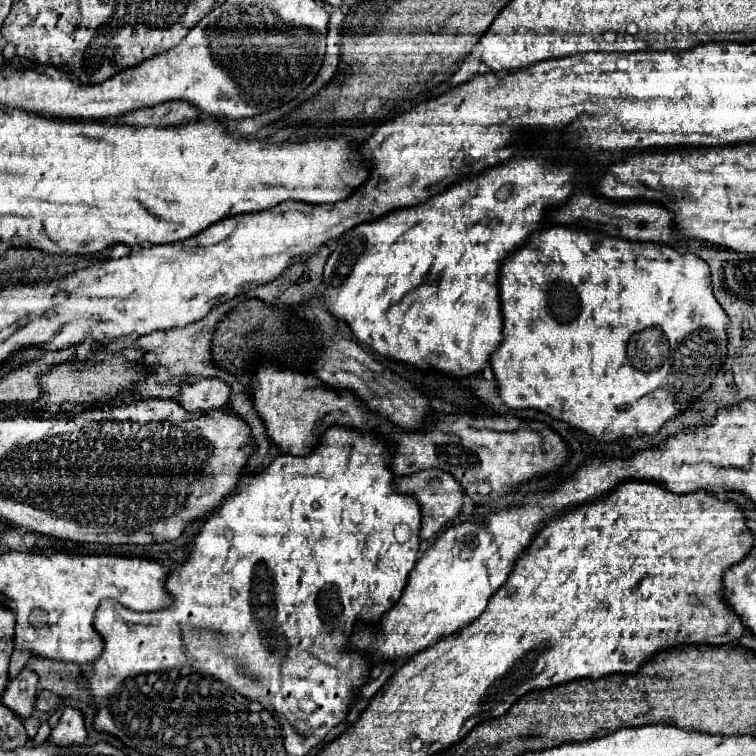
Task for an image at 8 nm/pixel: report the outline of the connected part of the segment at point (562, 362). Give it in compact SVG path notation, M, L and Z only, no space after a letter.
M544 226L532 232L532 236L524 242L522 248L518 248L516 252L504 258L500 266L498 290L500 290L502 318L504 318L504 330L502 330L504 340L496 350L496 354L490 358L490 364L496 374L500 398L510 408L542 410L552 418L562 420L574 428L580 428L604 442L656 432L666 420L678 416L688 406L692 406L692 402L710 388L714 376L722 370L726 362L728 318L724 316L724 310L720 308L720 304L712 294L708 264L690 252L680 254L674 248L656 242L628 242L624 238L596 234L596 232L578 232L566 226Z

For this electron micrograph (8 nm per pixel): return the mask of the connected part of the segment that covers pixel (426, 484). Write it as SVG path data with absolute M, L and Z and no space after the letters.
M430 468L430 470L422 470L416 472L412 476L404 476L404 478L396 478L394 480L396 490L404 492L404 494L414 494L420 508L422 508L422 526L420 526L420 538L428 540L432 536L436 536L442 528L446 528L446 524L450 524L456 514L462 510L462 500L464 500L464 490L460 488L460 484L448 476L446 472L440 472L440 468Z

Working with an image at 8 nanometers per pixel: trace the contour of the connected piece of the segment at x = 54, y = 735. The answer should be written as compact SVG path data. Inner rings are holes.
M64 708L62 718L56 728L52 728L48 744L84 744L86 742L86 728L84 728L84 718L82 712L74 708Z

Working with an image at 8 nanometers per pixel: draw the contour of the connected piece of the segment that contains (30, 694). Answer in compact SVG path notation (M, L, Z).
M24 668L20 672L20 678L14 678L8 682L8 688L2 696L2 704L10 708L18 718L28 720L34 714L34 702L38 692L38 676Z

